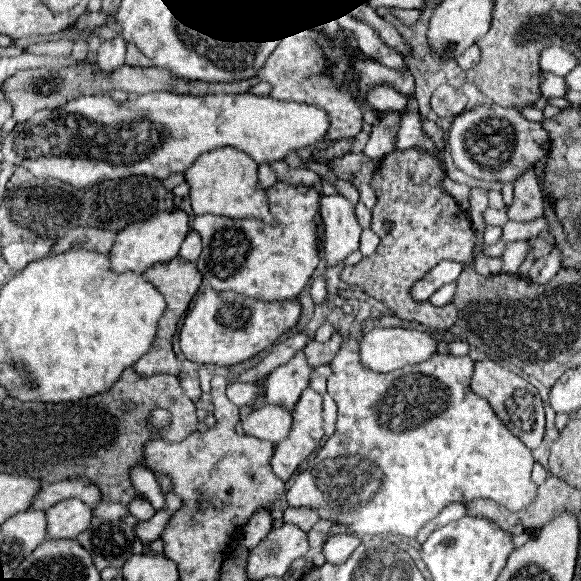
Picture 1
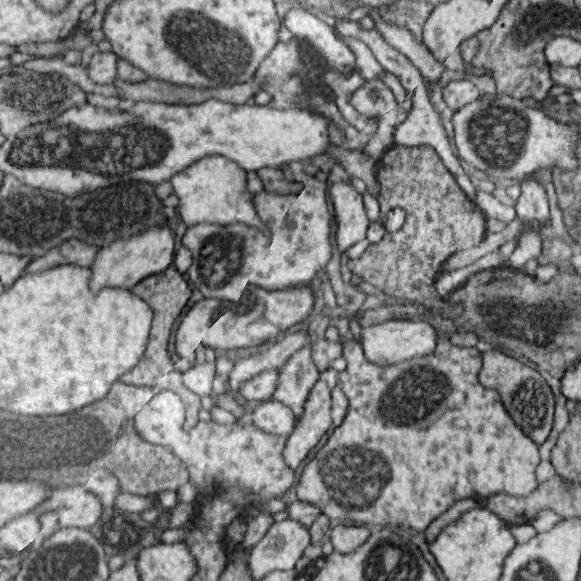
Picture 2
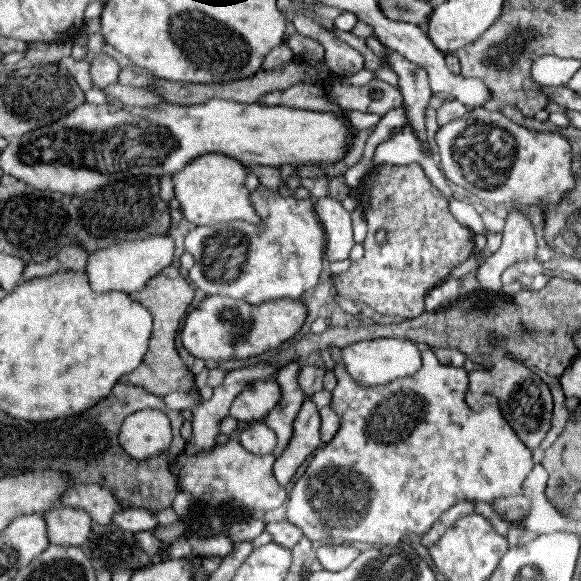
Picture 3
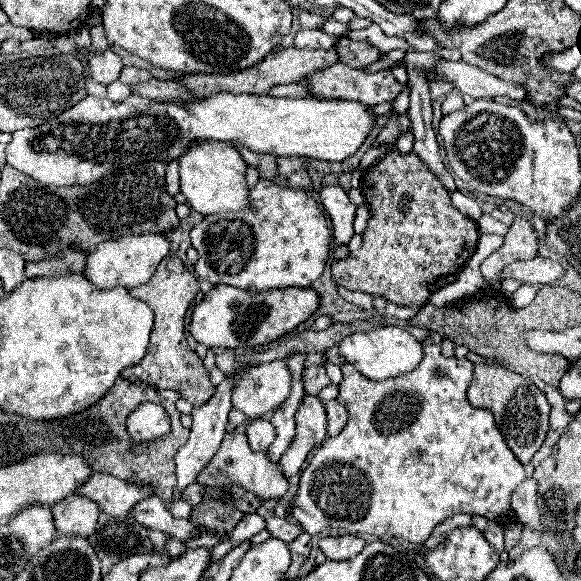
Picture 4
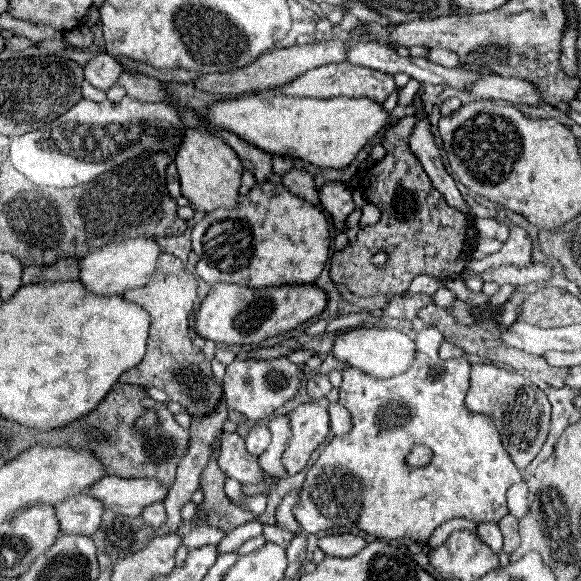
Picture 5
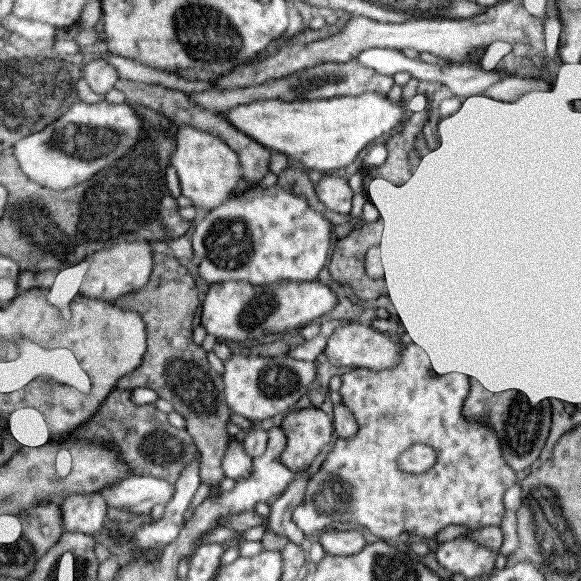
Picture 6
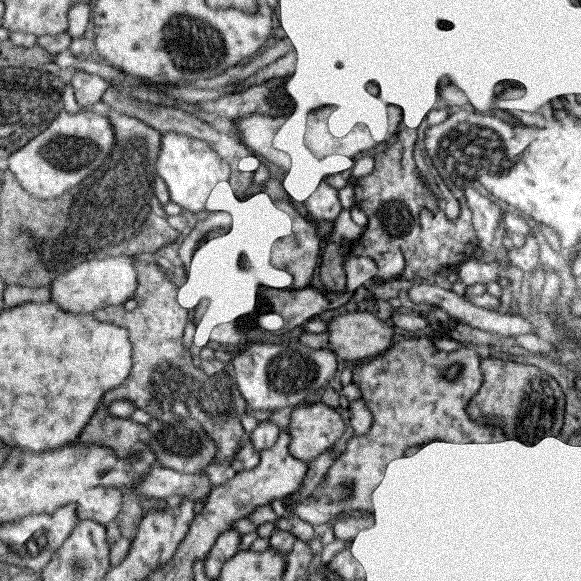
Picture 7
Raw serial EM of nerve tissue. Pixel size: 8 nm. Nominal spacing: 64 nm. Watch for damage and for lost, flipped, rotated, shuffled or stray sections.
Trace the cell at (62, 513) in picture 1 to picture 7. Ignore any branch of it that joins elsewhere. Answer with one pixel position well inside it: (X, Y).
(102, 505)

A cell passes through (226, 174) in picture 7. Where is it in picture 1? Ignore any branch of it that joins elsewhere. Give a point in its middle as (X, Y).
(225, 183)

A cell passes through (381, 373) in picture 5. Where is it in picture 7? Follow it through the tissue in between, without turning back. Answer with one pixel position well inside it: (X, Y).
(353, 336)

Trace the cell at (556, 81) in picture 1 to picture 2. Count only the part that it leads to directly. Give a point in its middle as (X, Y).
(570, 78)

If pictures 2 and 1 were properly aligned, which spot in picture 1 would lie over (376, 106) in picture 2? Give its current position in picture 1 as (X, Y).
(384, 97)

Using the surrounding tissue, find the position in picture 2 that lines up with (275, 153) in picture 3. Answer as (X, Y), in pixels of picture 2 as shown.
(272, 153)

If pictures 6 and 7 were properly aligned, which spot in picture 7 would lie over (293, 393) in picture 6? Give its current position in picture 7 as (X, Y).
(304, 384)

